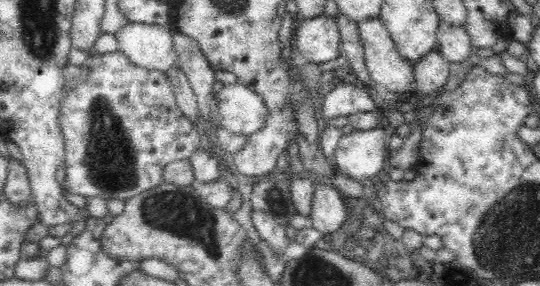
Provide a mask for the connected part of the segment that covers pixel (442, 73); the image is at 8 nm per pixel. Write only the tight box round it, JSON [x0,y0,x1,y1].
[413,49,449,93]

